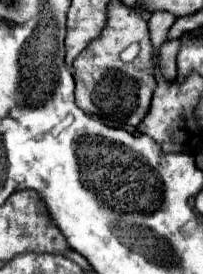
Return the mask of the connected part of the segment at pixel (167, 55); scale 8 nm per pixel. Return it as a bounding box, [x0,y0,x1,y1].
[160,40,180,82]

